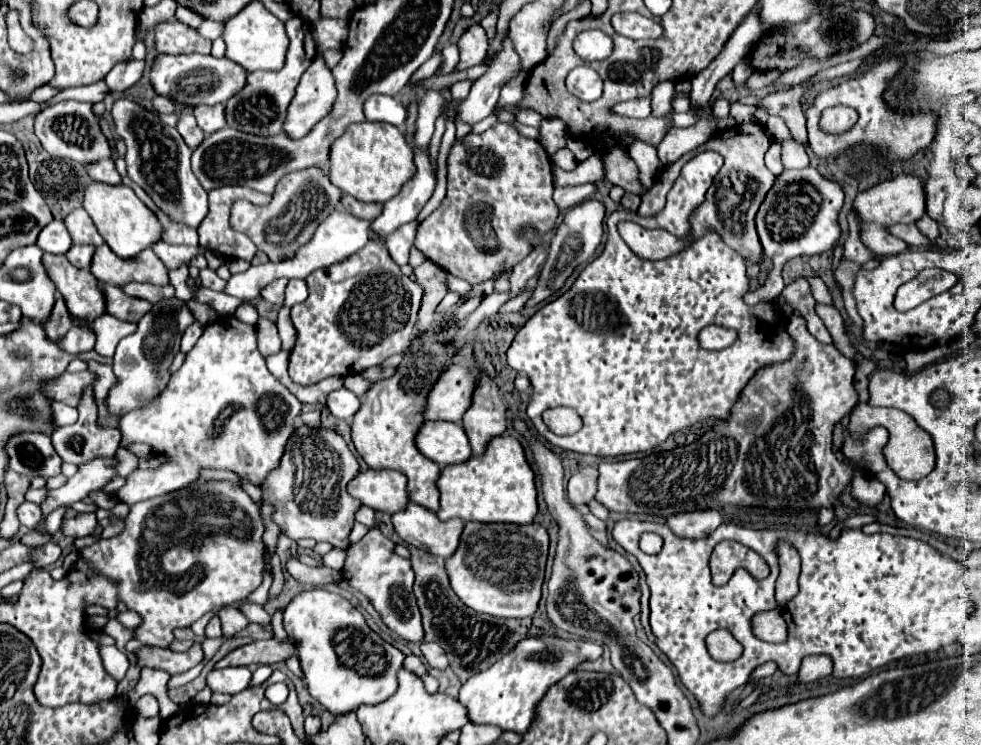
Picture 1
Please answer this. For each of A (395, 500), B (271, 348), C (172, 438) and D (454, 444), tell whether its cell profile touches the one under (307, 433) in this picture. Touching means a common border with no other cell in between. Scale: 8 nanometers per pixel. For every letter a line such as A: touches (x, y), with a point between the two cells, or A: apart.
A: touches (350, 493)
B: apart
C: touches (282, 453)
D: apart

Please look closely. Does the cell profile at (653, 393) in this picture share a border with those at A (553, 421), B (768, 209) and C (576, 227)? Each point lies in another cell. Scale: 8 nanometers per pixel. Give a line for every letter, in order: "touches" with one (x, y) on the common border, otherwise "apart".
A: touches (554, 431)
B: touches (756, 303)
C: touches (588, 261)

